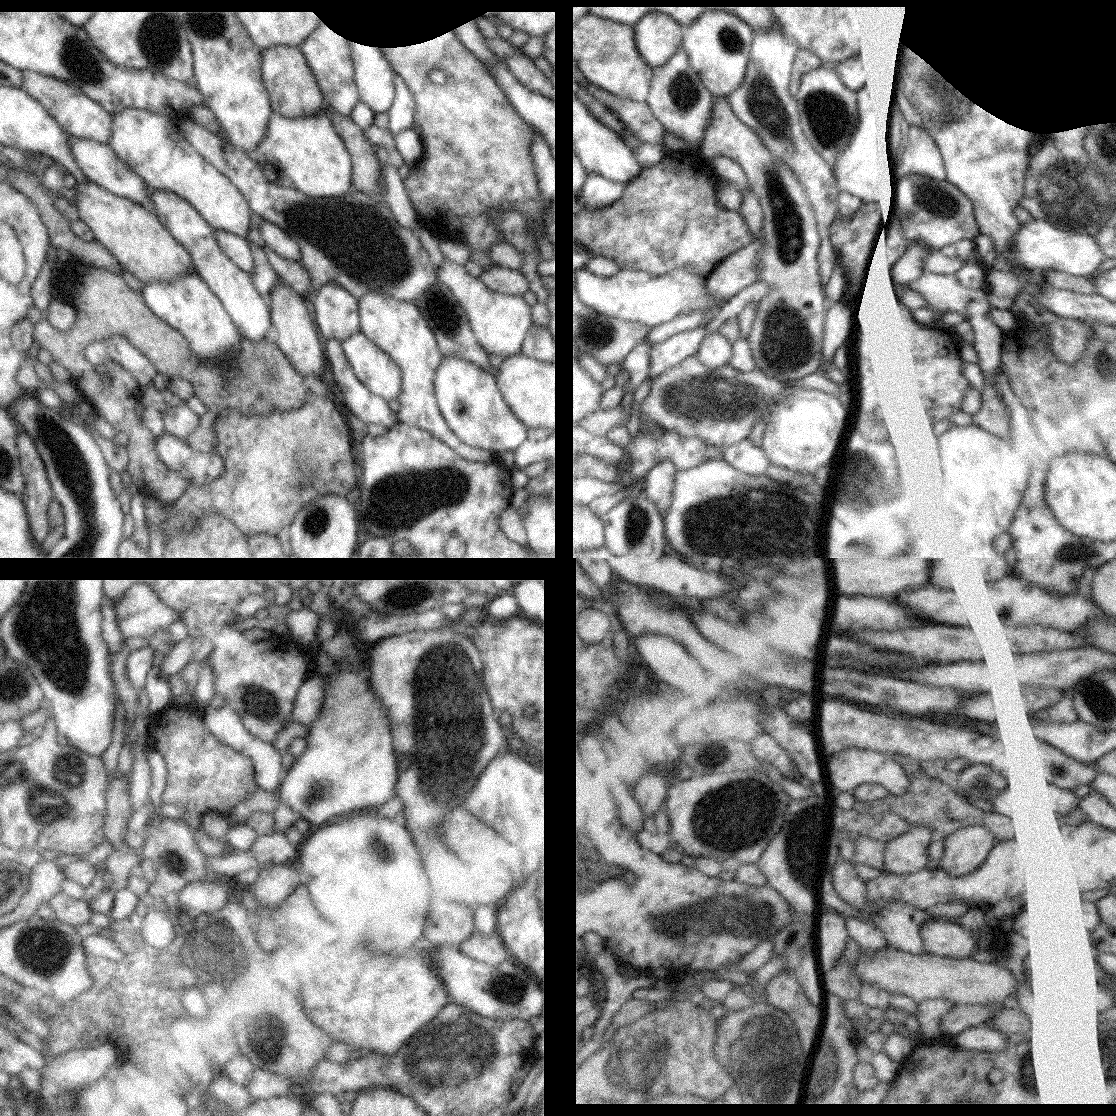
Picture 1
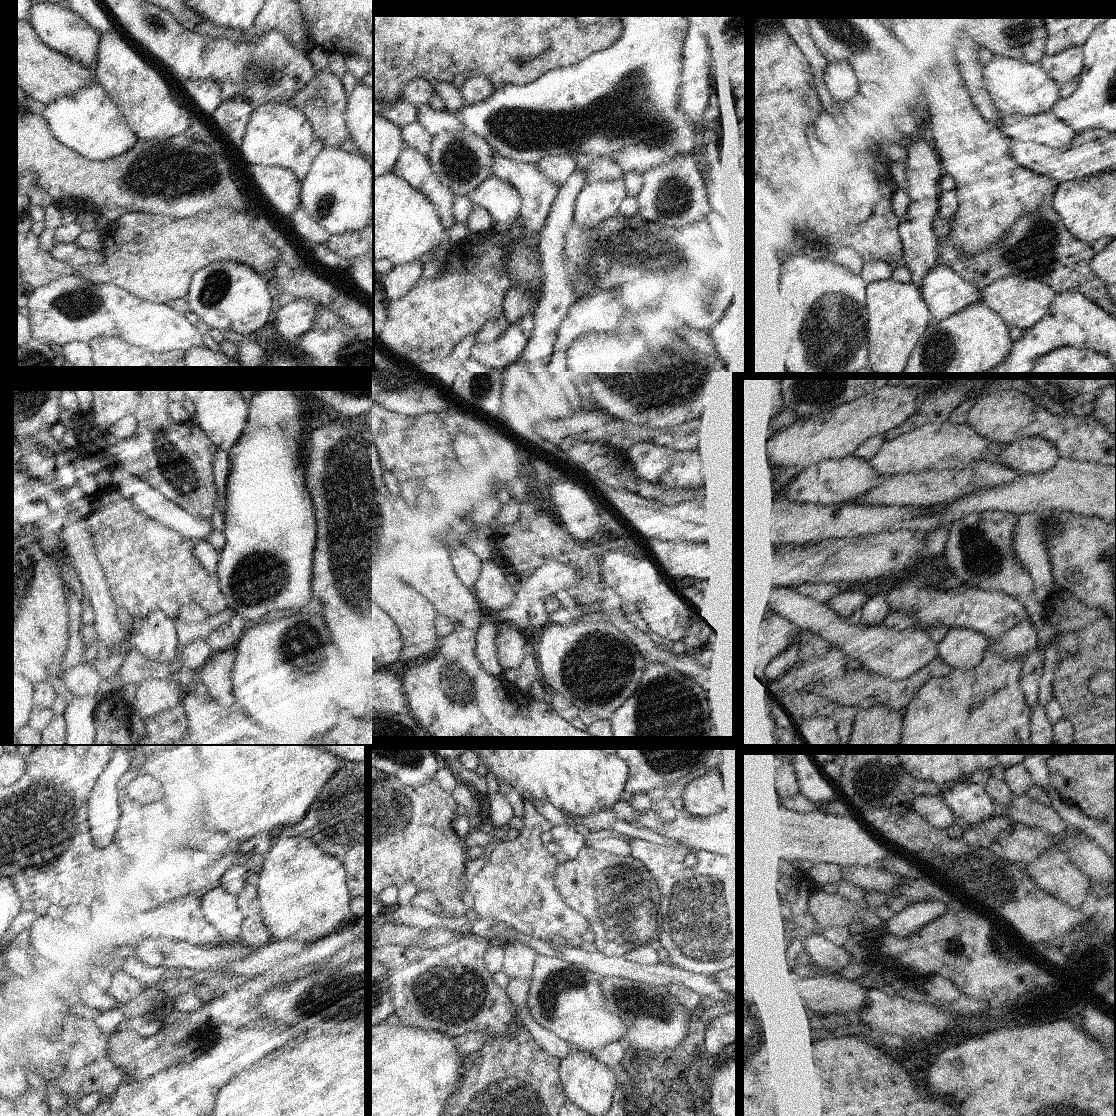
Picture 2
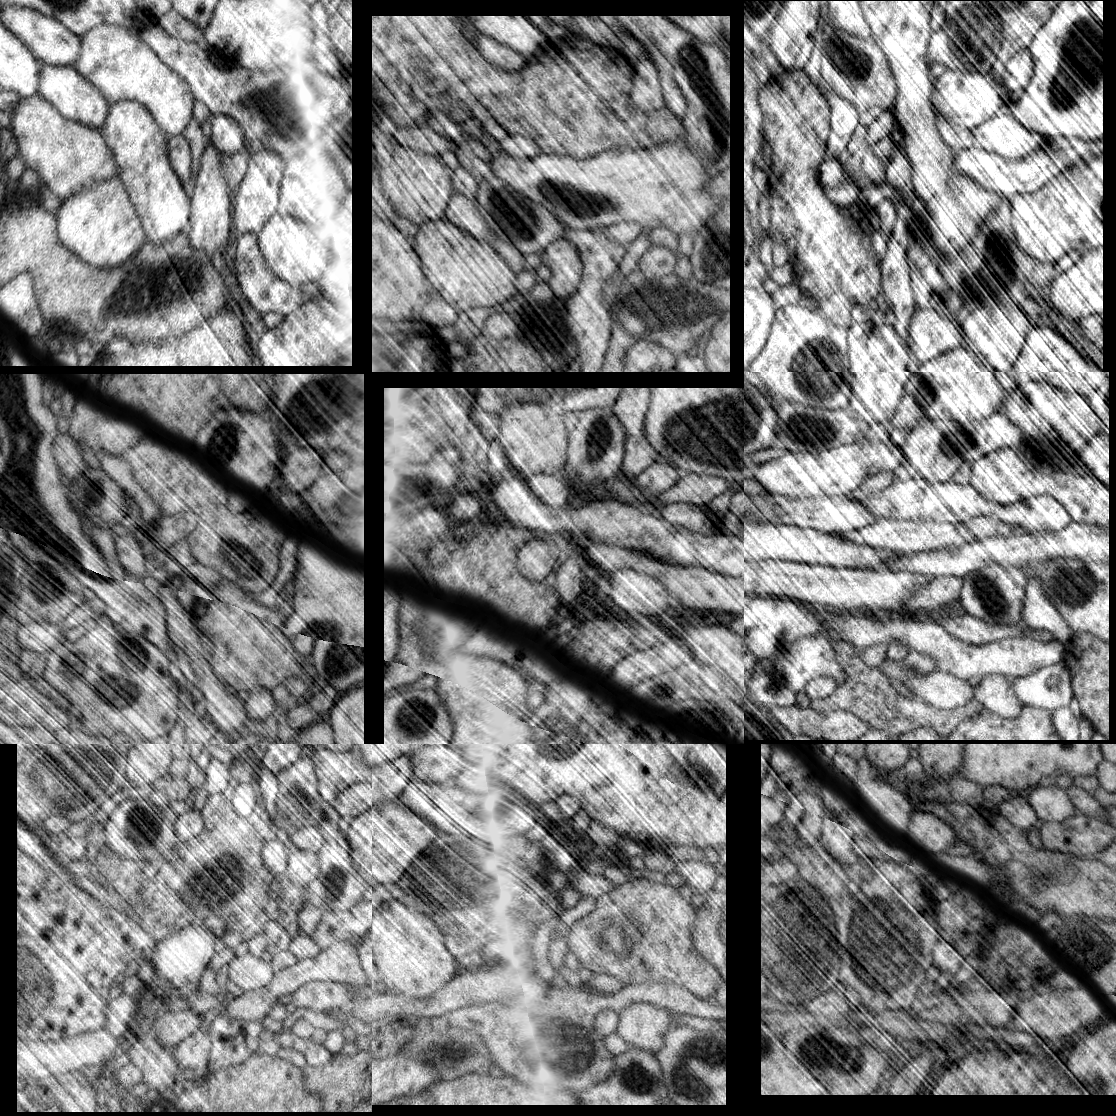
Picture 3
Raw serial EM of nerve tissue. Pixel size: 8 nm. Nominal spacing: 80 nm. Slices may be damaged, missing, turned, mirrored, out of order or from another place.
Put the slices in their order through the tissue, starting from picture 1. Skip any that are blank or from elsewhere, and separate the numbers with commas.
1, 3, 2

